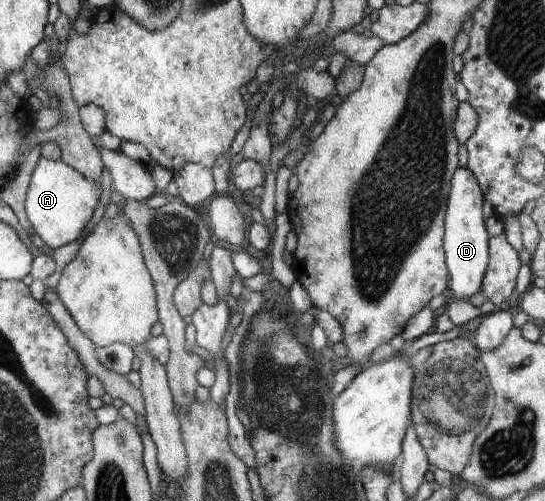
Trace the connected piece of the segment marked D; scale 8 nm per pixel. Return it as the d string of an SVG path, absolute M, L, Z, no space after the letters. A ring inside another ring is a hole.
M458 167L452 182L444 217L444 258L449 270L447 294L452 299L468 301L481 289L482 279L488 264L488 239L481 209L486 201L477 183L477 178L467 168Z

